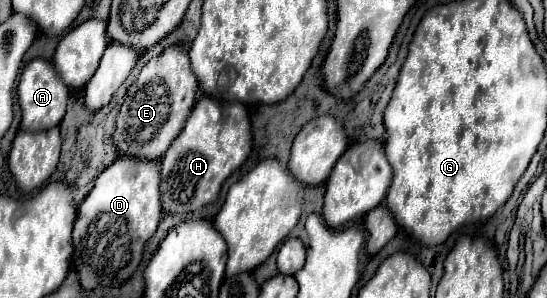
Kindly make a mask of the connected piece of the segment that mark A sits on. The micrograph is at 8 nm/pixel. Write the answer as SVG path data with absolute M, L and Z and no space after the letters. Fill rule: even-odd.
M36 58L24 66L16 94L18 94L20 108L22 108L20 128L28 130L28 132L36 132L36 130L48 130L48 128L60 124L60 120L64 118L64 112L66 112L70 92L68 92L68 86L64 86L64 82L60 82L60 76L56 76L52 62Z

